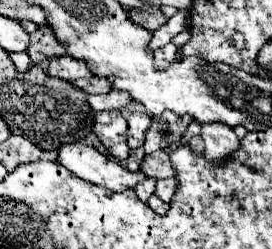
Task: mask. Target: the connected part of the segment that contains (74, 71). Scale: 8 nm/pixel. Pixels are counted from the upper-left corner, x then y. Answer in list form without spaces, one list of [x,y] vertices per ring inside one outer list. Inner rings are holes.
[[[62,55],[62,57],[50,59],[48,75],[60,77],[64,81],[76,81],[80,77],[92,77],[92,73],[88,71],[88,65],[82,63],[80,59],[70,57],[70,55]]]

